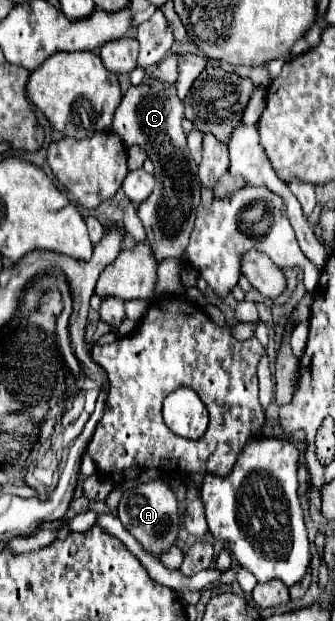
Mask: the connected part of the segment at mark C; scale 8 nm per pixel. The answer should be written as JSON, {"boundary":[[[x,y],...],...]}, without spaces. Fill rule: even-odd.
{"boundary":[[[145,81],[141,87],[129,87],[113,117],[113,131],[121,137],[125,147],[141,145],[147,151],[149,159],[155,163],[155,189],[149,199],[139,205],[137,215],[145,225],[147,241],[151,243],[157,261],[163,261],[167,257],[183,257],[201,199],[197,163],[187,149],[181,121],[183,101],[177,97],[175,83],[165,81]]]}

